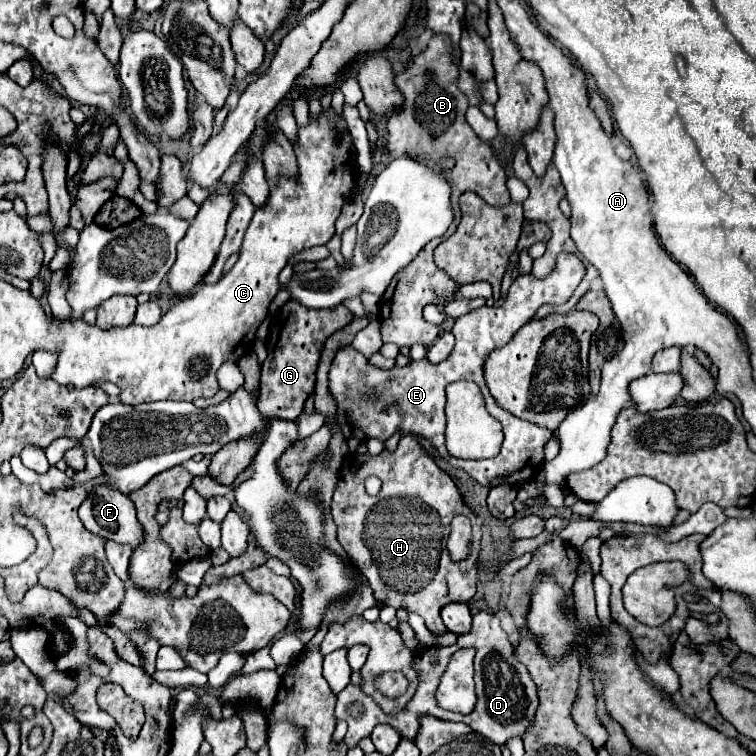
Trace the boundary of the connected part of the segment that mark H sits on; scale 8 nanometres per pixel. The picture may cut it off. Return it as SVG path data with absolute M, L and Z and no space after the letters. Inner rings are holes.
M402 435L394 451L384 449L380 455L348 455L338 473L332 497L332 517L338 527L340 545L358 569L364 571L378 603L418 613L424 617L426 627L438 633L446 631L440 609L454 601L468 603L474 597L482 529L452 477L436 465L414 435ZM368 475L382 479L382 489L376 497L370 497L364 491L364 479ZM458 513L472 521L474 539L470 557L462 563L452 563L446 539L450 521ZM416 581L428 583L416 587Z

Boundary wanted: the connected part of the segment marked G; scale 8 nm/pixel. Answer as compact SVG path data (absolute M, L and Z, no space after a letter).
M290 299L274 317L270 325L270 335L266 339L268 357L262 367L260 397L258 407L264 419L288 419L296 421L304 409L306 397L314 393L316 367L326 339L349 324L353 314L342 305L334 309L308 309L294 299Z

